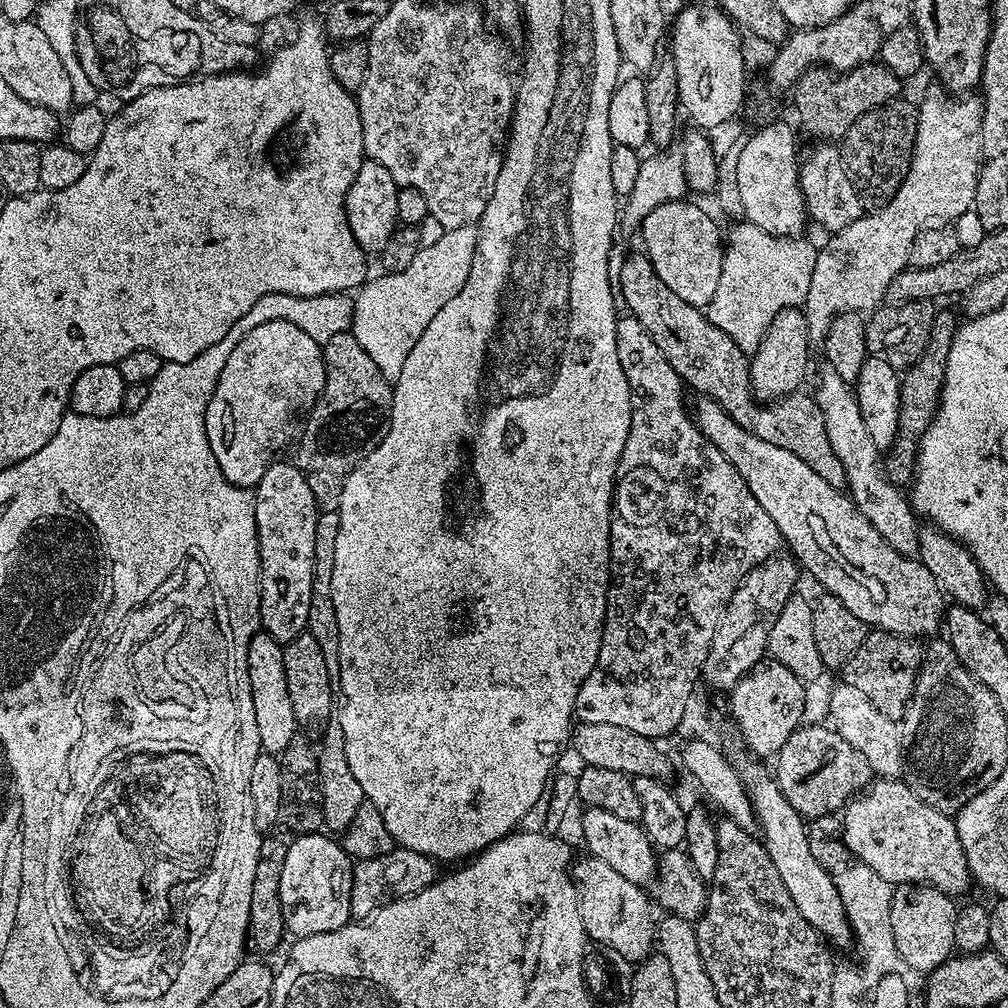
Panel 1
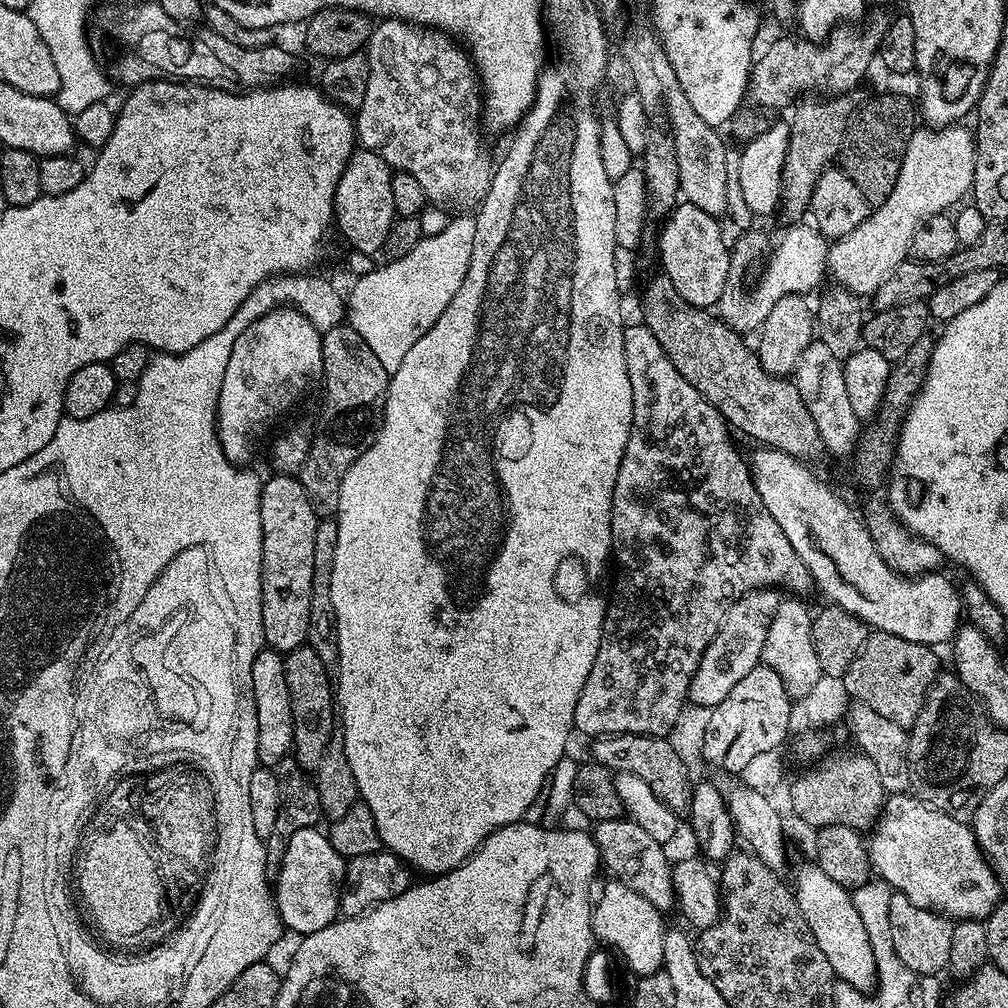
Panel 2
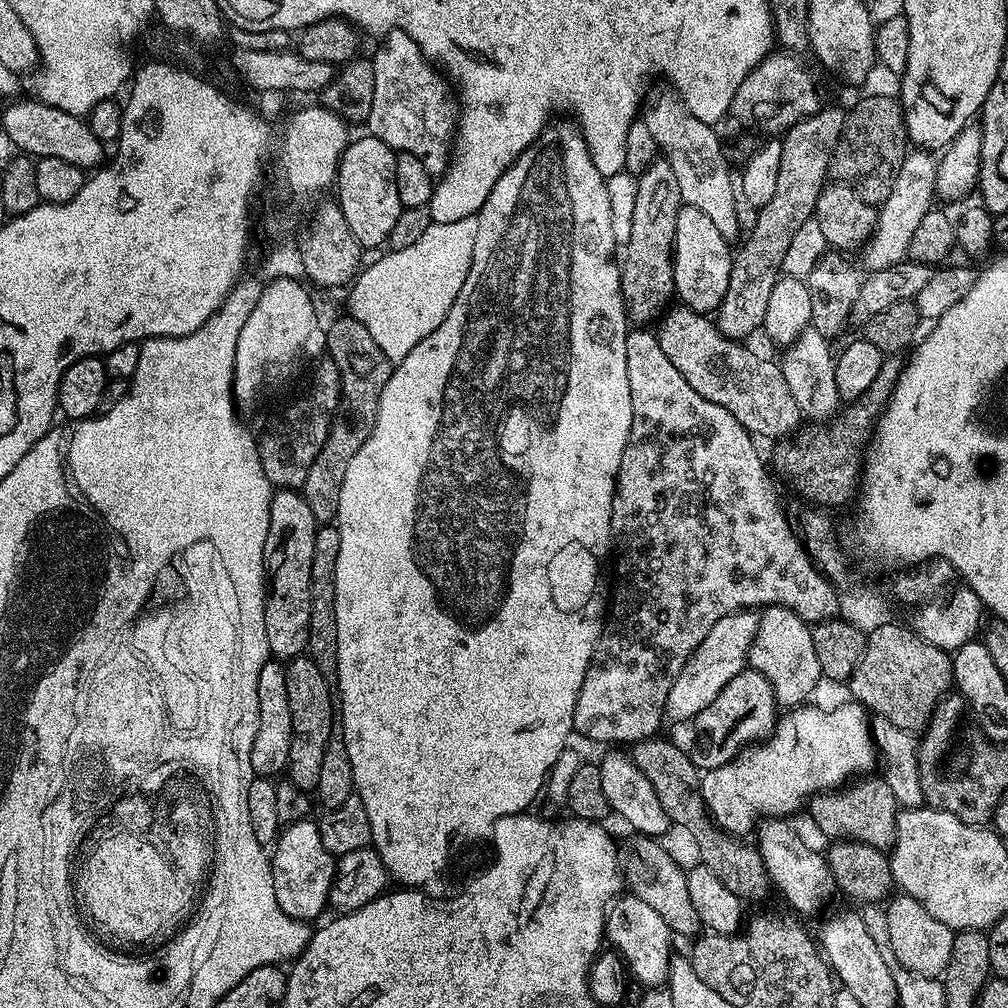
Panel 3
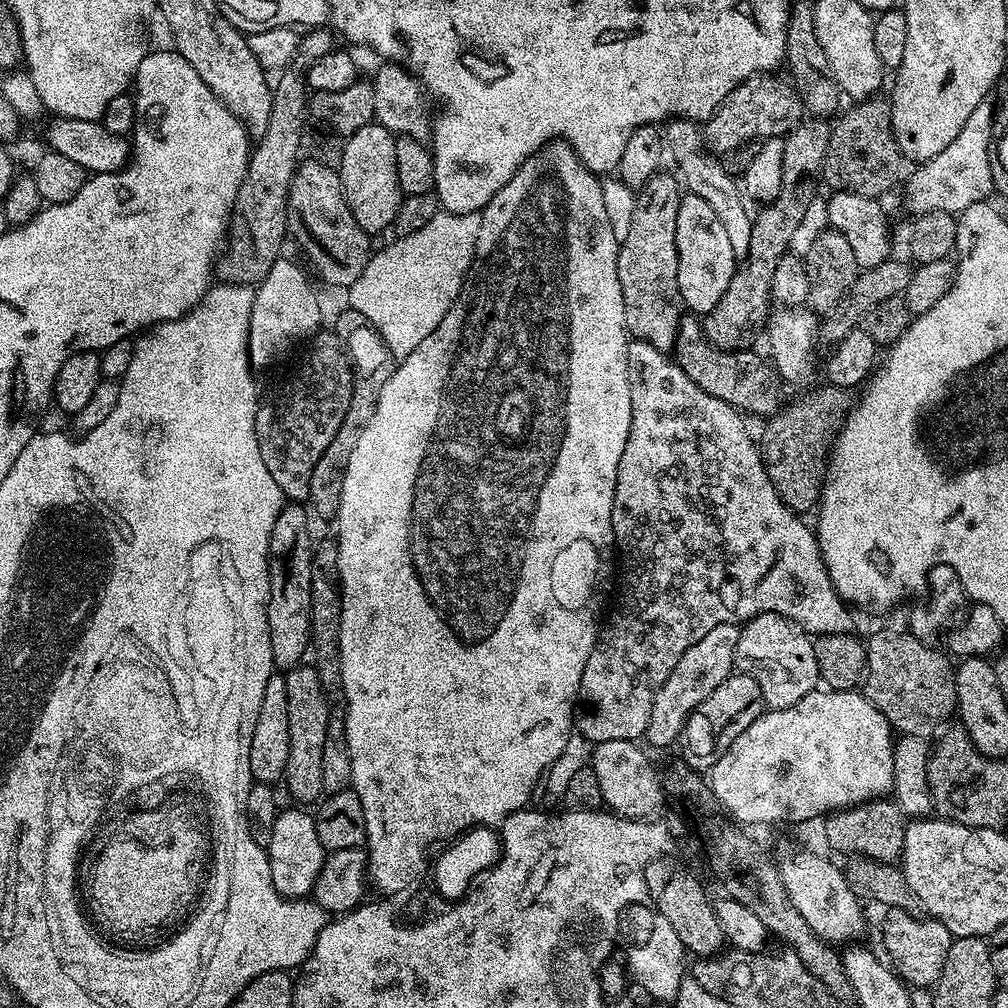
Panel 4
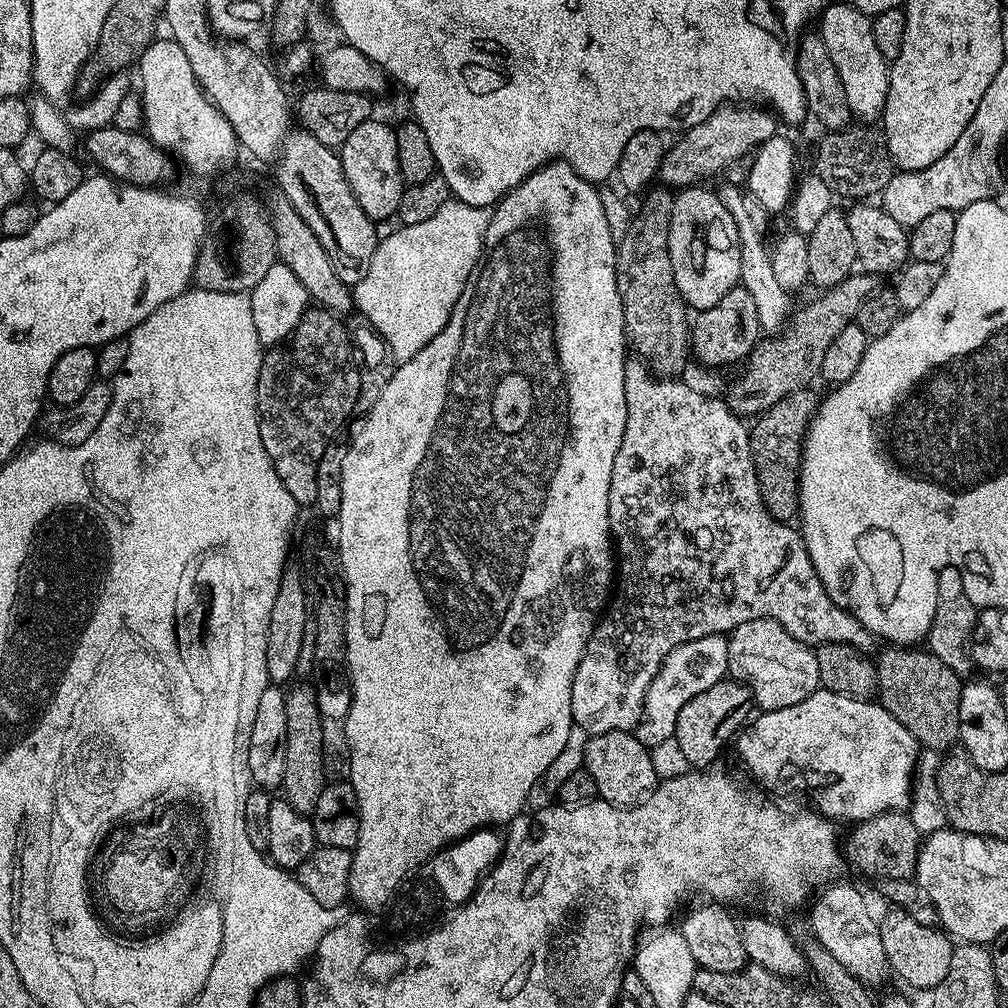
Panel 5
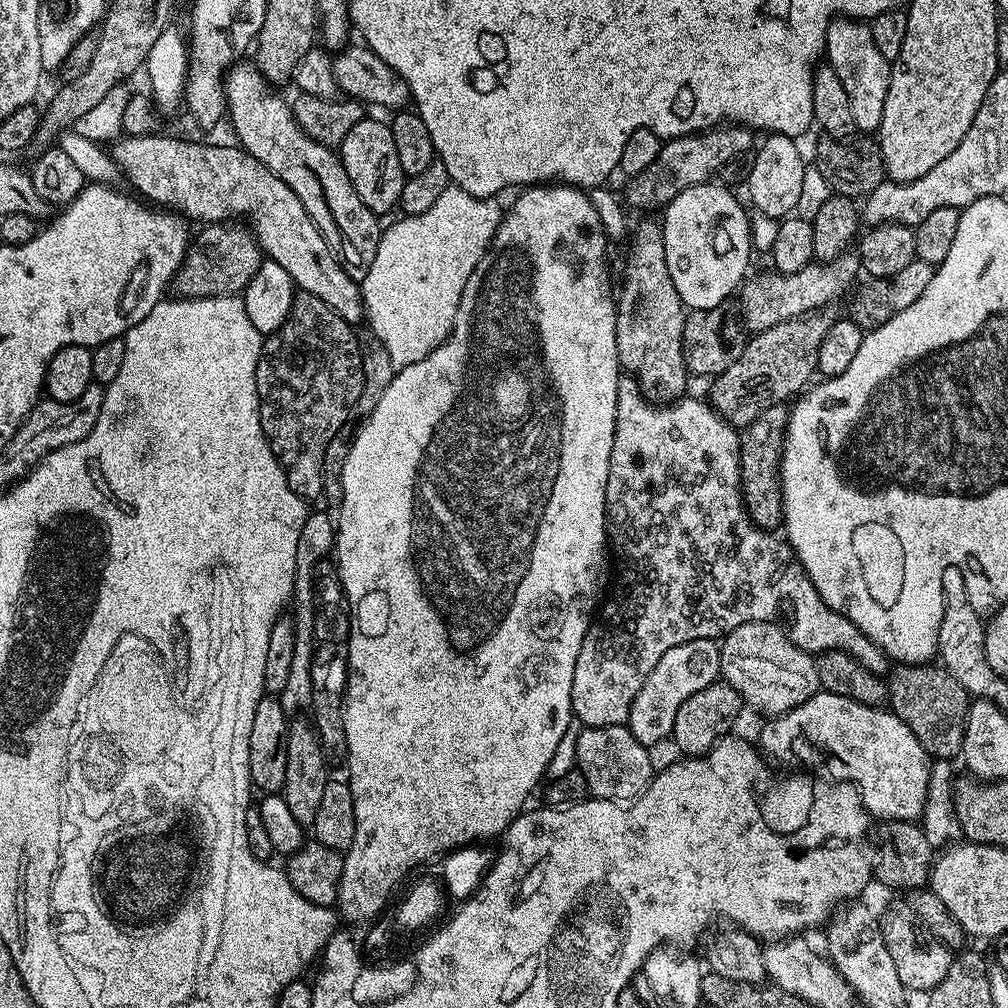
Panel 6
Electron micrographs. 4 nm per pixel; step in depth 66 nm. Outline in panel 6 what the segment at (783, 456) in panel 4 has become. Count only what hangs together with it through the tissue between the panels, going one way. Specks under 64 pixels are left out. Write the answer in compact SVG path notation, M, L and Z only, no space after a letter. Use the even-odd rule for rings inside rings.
M784 404L770 406L754 422L743 425L740 432L740 470L744 490L744 505L748 508L748 516L759 528L776 530L781 527L784 518L784 495L780 489L780 459L784 453L784 437L788 431L789 409Z

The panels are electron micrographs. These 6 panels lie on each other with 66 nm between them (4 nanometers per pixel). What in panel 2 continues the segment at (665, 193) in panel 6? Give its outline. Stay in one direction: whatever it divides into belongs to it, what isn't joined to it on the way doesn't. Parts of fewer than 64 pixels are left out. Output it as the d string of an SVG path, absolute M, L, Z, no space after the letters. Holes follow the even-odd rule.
M869 11L862 22L842 24L822 41L806 40L784 36L776 40L764 53L755 57L751 72L748 73L747 99L762 110L784 108L795 105L805 94L823 94L825 97L842 96L853 91L852 87L863 78L877 59L880 43L888 29L889 13Z

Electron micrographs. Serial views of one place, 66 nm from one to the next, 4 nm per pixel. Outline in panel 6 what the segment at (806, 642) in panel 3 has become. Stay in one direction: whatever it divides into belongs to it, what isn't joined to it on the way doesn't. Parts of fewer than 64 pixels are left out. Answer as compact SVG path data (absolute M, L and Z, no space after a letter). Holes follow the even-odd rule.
M746 622L727 633L720 644L720 675L724 683L738 690L749 709L761 712L764 718L783 716L784 713L802 706L802 702L809 700L815 692L821 691L815 659L799 648L779 624Z

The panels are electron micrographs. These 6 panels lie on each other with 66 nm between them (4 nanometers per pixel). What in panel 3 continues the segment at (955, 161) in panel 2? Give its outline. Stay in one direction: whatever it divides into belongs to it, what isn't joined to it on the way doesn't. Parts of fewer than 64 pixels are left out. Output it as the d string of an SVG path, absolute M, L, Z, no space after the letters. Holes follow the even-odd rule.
M928 150L909 151L911 160L903 163L894 178L894 186L890 194L879 205L876 214L876 228L872 231L872 237L863 245L864 264L869 273L882 270L886 266L894 266L905 259L910 237L914 235L914 229L926 213L933 211L934 197L936 196L936 165L933 153Z

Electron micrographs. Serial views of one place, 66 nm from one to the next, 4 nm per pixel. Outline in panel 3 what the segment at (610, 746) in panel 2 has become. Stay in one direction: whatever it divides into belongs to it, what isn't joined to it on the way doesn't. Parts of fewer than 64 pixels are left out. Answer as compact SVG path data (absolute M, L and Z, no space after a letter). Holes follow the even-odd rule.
M663 736L648 737L637 741L630 750L633 762L642 774L646 774L650 786L654 786L654 794L658 794L658 802L662 802L662 810L666 810L669 821L680 828L685 828L696 843L699 863L702 863L720 879L740 899L760 900L770 892L768 871L760 857L759 847L743 844L743 839L735 835L721 832L716 823L708 815L708 808L700 793L701 773L696 767L693 757L688 755L676 744L662 738Z

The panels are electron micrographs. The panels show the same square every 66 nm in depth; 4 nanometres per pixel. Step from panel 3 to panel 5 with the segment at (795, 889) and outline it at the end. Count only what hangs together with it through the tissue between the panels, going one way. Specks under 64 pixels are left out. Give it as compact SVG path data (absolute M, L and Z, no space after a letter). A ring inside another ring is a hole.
M829 883L811 901L811 935L822 942L822 946L826 946L826 950L830 950L830 954L834 954L834 958L838 958L838 962L850 970L850 974L854 974L865 986L873 986L890 972L888 959L882 950L882 934L877 917L872 917L867 898L854 885L836 883Z

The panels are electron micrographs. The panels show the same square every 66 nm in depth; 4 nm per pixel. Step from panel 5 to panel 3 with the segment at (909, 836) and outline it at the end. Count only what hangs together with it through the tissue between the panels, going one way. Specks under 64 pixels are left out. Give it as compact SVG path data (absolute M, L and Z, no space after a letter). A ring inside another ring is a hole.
M876 774L856 778L847 786L825 790L809 799L806 812L812 815L816 828L829 841L856 840L859 844L874 846L881 850L891 849L896 841L896 818L898 805L890 786Z

